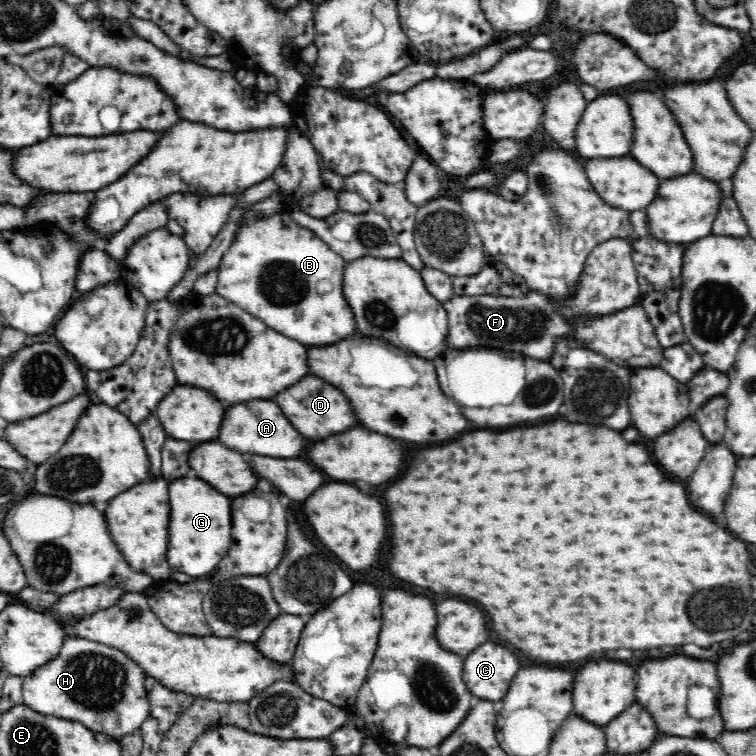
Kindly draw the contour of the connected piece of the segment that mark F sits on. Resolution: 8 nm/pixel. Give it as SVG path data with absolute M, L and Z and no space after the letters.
M613 238L595 246L587 256L574 295L561 301L536 291L530 291L523 297L456 295L443 303L449 320L447 344L452 349L488 346L488 349L514 351L550 363L557 346L556 340L560 336L574 336L574 331L568 323L570 318L608 316L625 310L642 299L637 267L631 254L631 244L622 238Z

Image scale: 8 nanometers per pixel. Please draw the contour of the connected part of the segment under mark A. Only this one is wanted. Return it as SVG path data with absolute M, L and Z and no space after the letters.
M252 400L246 404L236 404L226 410L226 418L222 418L220 440L238 452L276 456L276 458L294 458L304 450L302 436L294 430L288 418L282 414L278 404L270 400Z

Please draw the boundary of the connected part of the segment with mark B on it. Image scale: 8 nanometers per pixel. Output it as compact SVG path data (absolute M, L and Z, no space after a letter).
M288 209L278 210L271 215L248 219L235 230L233 241L225 250L217 268L216 293L258 318L258 321L264 322L272 330L304 346L328 347L358 332L354 312L344 297L343 272L348 265L326 242L292 219Z

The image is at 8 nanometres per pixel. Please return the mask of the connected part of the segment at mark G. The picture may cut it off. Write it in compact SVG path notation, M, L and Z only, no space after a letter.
M194 476L180 478L170 484L170 506L172 506L168 528L170 569L197 578L211 573L228 554L230 548L230 528L232 528L230 500Z

